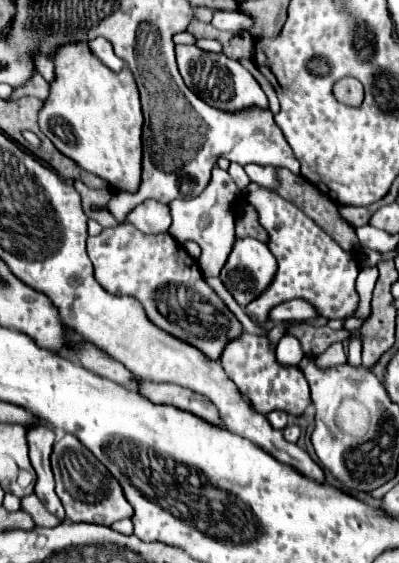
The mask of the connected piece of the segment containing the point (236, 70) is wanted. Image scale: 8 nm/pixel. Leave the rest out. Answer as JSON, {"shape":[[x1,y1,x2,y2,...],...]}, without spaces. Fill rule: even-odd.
{"shape":[[178,44,176,46,176,60,180,74,186,82,186,86,200,96,206,104,222,110,236,110,236,108,248,108,250,104,260,104,262,108,268,108,268,98,256,78,238,62,228,58,226,54,214,54,204,52,196,44]]}

